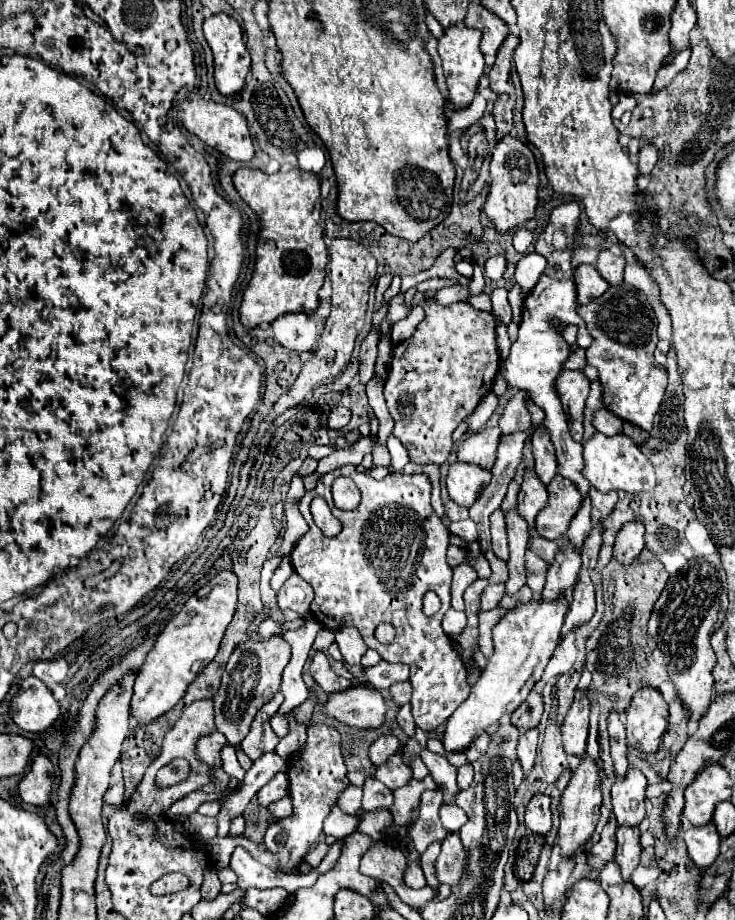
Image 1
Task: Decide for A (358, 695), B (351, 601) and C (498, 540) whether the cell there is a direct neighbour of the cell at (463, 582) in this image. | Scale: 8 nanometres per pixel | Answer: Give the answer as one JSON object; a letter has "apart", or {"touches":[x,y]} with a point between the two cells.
{"A":"apart","B":{"touches":[449,588]},"C":"apart"}

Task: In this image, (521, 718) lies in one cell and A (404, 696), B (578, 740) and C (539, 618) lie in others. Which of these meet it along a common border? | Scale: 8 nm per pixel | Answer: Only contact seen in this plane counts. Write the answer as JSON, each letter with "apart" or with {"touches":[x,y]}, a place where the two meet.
{"A":"apart","B":"apart","C":{"touches":[520,704]}}

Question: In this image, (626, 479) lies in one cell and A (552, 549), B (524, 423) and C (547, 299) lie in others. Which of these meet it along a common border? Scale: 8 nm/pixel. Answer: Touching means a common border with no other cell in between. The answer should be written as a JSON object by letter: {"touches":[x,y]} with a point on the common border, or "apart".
{"A":"apart","B":"apart","C":{"touches":[584,465]}}

